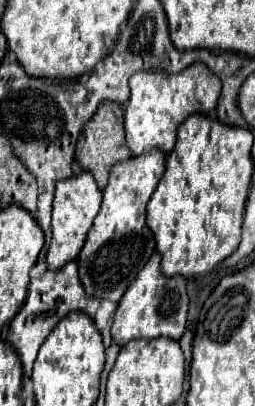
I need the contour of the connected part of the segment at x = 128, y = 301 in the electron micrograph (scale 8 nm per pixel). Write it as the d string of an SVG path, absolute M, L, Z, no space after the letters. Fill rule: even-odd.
M152 253L150 261L132 281L128 291L118 303L114 313L114 321L110 327L110 335L116 345L124 347L134 339L156 339L156 337L170 337L178 341L186 329L186 315L188 315L188 295L186 295L186 281L184 277L164 277L160 269L160 253Z

